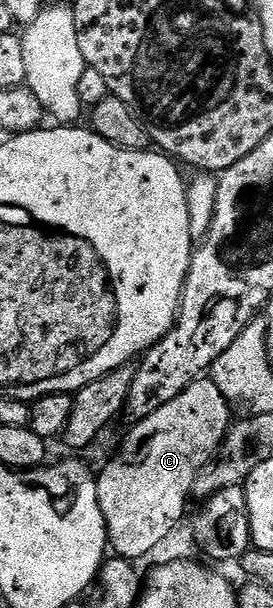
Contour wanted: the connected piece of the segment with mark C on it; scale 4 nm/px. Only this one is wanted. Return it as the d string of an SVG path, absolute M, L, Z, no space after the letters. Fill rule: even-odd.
M200 379L185 387L177 399L165 403L165 407L157 407L153 415L130 426L131 434L124 439L115 458L97 473L97 495L101 503L101 515L105 519L107 539L110 548L120 558L138 562L138 557L153 552L178 527L183 508L187 505L187 496L192 496L201 467L209 463L219 444L227 438L227 431L233 424L231 410L232 406L214 383L210 379Z

